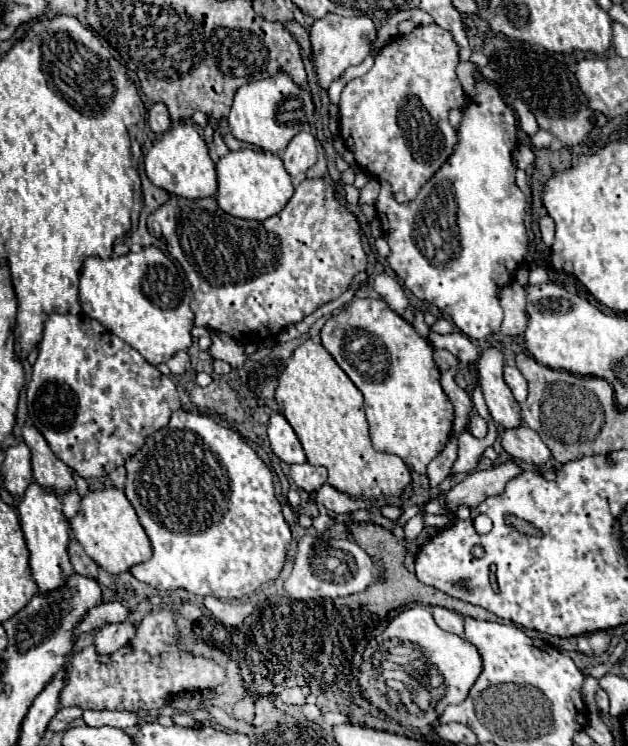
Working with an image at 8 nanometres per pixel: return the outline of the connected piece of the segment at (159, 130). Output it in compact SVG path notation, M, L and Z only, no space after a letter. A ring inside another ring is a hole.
M157 102L149 108L149 128L155 134L163 134L171 128L171 118L167 112L167 106L163 102Z

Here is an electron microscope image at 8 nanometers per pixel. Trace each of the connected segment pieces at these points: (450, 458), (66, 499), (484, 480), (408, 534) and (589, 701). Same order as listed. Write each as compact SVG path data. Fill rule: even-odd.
M451 434L445 450L427 466L427 478L429 478L429 488L431 492L435 492L439 488L439 484L449 476L451 472L451 466L457 458L457 440L455 436Z
M73 490L73 492L69 492L69 494L65 494L65 496L61 498L63 516L65 516L67 520L71 520L71 518L81 510L81 508L79 508L79 502L81 502L81 498L79 498L77 490Z
M503 462L491 470L475 470L455 484L445 496L445 508L455 512L459 506L479 506L485 498L497 496L505 490L505 484L523 472L515 462Z
M421 508L421 510L417 512L417 516L415 516L415 518L411 518L411 520L405 524L403 532L405 532L405 538L407 538L407 540L417 538L417 536L419 536L419 532L425 528L425 526L423 526L423 514L425 514L425 510Z
M587 676L583 682L583 700L591 712L597 712L597 704L595 704L595 692L597 690L599 690L599 682L595 678Z

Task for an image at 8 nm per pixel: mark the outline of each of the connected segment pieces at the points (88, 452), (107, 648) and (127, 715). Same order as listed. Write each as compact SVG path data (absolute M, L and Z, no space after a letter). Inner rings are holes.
M53 312L45 322L43 340L37 348L39 356L27 386L29 418L47 440L53 454L83 478L101 478L123 466L137 450L141 450L149 434L165 428L171 414L181 410L177 386L135 348L85 314L73 316Z
M125 620L119 624L105 624L103 628L97 630L95 636L95 646L99 654L111 654L121 646L127 646L129 640L135 636L135 626Z
M87 710L83 714L87 726L115 726L115 728L129 728L139 722L135 712L127 710Z

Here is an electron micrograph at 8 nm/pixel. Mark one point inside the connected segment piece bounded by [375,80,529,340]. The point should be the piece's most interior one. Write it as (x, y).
(464, 235)

